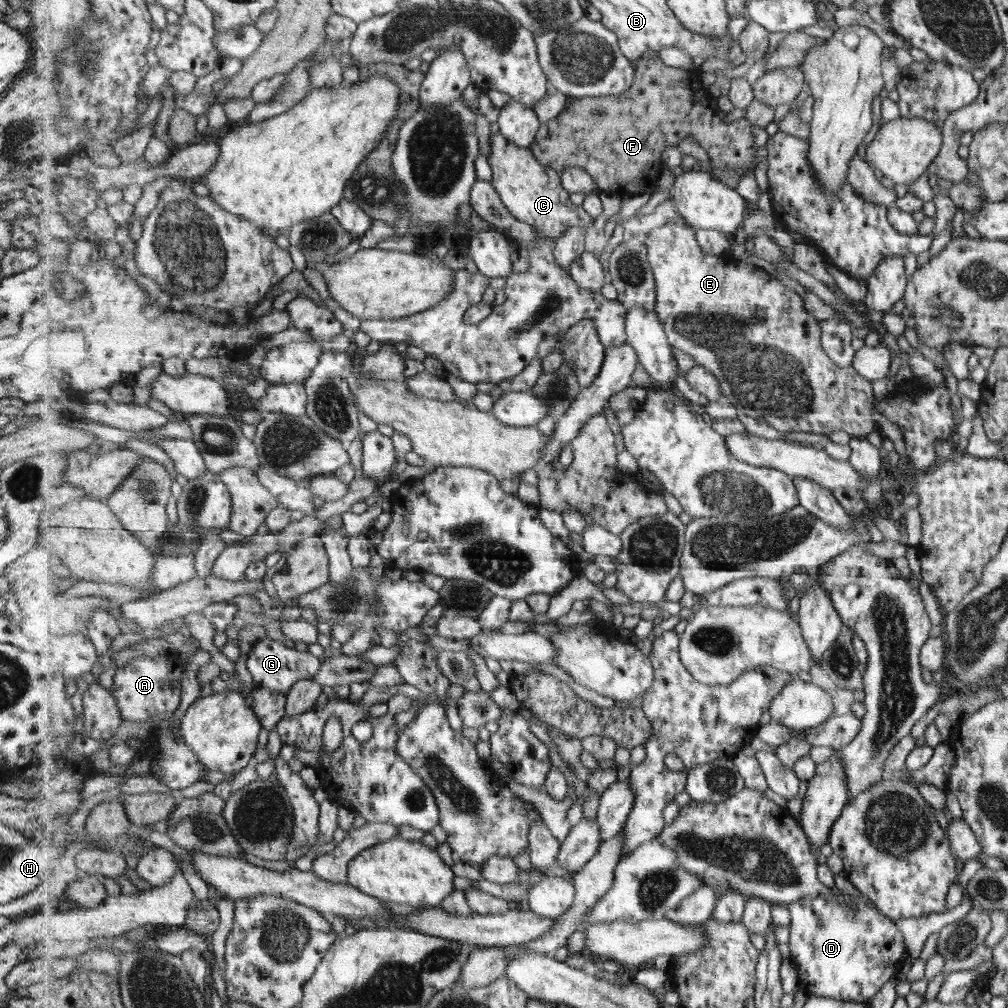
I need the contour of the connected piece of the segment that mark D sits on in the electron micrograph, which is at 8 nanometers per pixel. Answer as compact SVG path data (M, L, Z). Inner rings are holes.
M834 891L834 892L833 892L833 894L821 894L821 896L805 896L805 898L803 898L803 899L801 899L801 900L797 900L797 902L794 902L794 903L789 903L789 904L788 904L788 910L789 910L789 912L790 912L790 918L791 918L791 921L790 921L790 924L789 924L789 943L788 943L788 944L789 944L789 948L790 948L790 957L791 957L791 958L792 958L792 960L793 960L793 962L794 962L794 963L795 963L795 964L796 964L796 965L797 965L797 968L798 968L798 969L799 969L799 976L800 976L800 980L801 980L801 982L802 982L802 986L803 986L803 988L804 988L804 990L805 990L805 991L806 991L806 992L807 992L807 993L808 993L808 994L814 994L814 995L815 995L815 996L820 996L820 997L825 997L825 998L830 998L830 999L835 999L835 1000L840 1000L840 1001L849 1001L849 1002L860 1002L860 1003L867 1003L867 1002L869 1002L869 1001L871 1001L871 998L873 998L873 996L875 996L875 994L877 994L877 993L878 993L878 992L879 992L879 990L881 990L881 988L883 988L883 986L885 986L885 984L887 984L887 980L889 980L889 978L893 978L893 976L895 976L895 974L897 974L897 972L899 972L899 970L901 970L901 962L903 962L903 956L905 956L905 944L903 944L903 934L901 934L901 932L899 932L899 930L897 930L897 926L895 926L895 924L893 924L893 922L892 922L892 920L891 920L891 919L889 919L889 918L887 918L887 916L885 916L885 914L883 914L883 913L881 913L881 912L880 912L880 910L879 910L879 908L878 908L878 907L877 907L877 906L876 906L876 905L875 905L875 904L874 904L874 903L873 903L873 902L872 902L872 901L871 901L871 900L870 900L870 899L868 899L868 898L866 898L866 899L865 899L865 900L858 900L858 899L856 899L856 898L855 898L855 899L853 899L853 900L851 900L851 898L850 898L850 897L849 897L849 896L848 896L848 895L846 895L846 894L842 894L842 893L841 893L841 892L838 892L838 891ZM841 895L845 895L845 900L841 900L841 902L835 902L835 900L829 900L829 897L841 897Z

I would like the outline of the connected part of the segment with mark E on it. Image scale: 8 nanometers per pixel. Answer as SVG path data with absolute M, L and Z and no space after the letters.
M683 217L675 221L670 220L668 224L661 228L653 229L647 239L647 258L649 258L649 264L653 268L655 282L657 282L655 310L659 320L662 321L666 328L666 334L669 337L671 346L689 354L699 367L705 368L717 376L726 402L733 404L737 408L738 414L745 414L757 419L762 418L767 424L777 429L778 433L812 432L813 434L829 435L831 432L835 432L835 430L844 430L850 436L865 437L867 434L871 434L873 430L879 430L877 428L878 424L875 422L875 418L873 418L875 416L873 414L875 398L871 381L859 375L853 370L853 367L845 369L835 365L835 362L822 345L823 330L821 330L821 320L816 320L805 310L803 307L803 296L799 296L792 289L781 284L769 271L765 272L763 268L757 265L738 262L737 259L729 260L729 258L723 258L720 255L706 253L697 240L697 230L687 226L686 222Z

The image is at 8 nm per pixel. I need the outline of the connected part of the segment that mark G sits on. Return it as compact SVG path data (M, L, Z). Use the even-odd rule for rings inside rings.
M265 638L256 642L251 649L246 660L246 666L258 686L287 695L297 681L315 678L323 668L323 660L313 656L308 651L299 652L295 648L286 648L282 641Z

